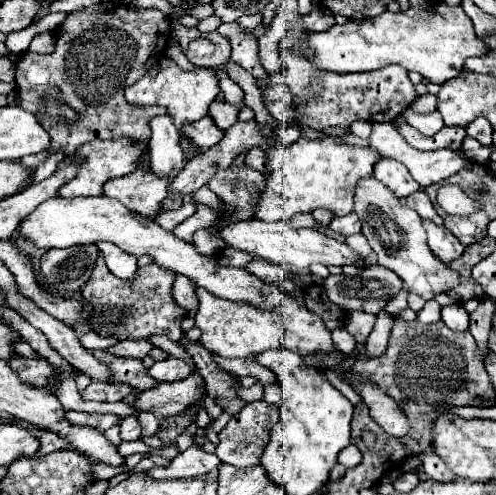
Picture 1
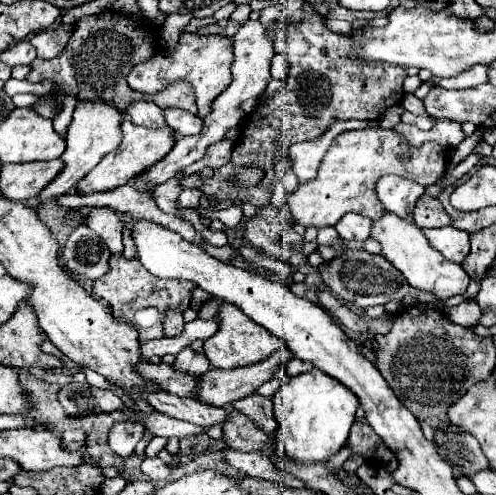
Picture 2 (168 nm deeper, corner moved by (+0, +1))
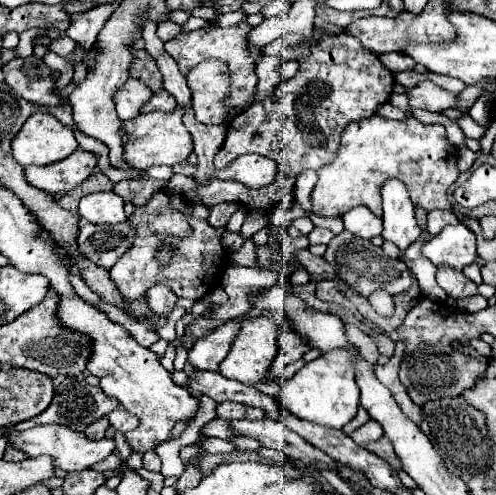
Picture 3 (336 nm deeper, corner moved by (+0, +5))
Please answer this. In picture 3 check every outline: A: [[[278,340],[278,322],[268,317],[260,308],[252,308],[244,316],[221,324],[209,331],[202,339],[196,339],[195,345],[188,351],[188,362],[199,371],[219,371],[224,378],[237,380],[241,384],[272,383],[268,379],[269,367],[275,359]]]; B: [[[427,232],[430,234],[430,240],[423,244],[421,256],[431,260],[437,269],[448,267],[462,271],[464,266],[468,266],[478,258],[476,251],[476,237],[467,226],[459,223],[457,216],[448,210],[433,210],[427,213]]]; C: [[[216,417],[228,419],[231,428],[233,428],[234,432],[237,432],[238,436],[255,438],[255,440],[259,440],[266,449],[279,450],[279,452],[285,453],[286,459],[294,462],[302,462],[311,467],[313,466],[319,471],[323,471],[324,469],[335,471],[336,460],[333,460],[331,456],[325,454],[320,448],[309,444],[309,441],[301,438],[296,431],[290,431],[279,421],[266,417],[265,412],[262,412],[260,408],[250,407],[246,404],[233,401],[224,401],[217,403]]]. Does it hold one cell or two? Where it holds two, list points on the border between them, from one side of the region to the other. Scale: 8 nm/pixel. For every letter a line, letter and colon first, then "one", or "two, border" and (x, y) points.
A: two, border (266, 314), (249, 317), (240, 325), (218, 370)
B: two, border (458, 223), (448, 224), (430, 237)
C: two, border (266, 417), (258, 420), (236, 418), (229, 421)

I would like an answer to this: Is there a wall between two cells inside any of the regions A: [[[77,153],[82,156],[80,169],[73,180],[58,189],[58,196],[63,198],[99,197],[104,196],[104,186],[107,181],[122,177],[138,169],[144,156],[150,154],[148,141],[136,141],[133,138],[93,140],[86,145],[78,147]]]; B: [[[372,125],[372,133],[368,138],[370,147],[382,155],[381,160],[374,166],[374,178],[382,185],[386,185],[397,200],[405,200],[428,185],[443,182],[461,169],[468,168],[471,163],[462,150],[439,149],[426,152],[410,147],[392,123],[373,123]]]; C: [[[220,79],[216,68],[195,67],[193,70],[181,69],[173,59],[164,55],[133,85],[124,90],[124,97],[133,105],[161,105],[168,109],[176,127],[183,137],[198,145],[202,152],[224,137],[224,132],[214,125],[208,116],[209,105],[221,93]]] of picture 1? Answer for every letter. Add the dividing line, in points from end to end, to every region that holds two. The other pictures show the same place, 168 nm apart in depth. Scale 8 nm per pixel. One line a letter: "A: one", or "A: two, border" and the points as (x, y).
A: one
B: two, border (382, 158), (388, 157), (398, 161), (423, 188)
C: two, border (207, 116), (186, 121), (181, 126), (181, 130)

